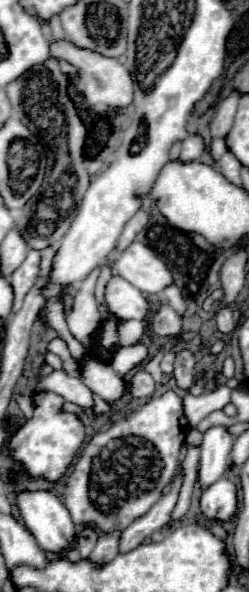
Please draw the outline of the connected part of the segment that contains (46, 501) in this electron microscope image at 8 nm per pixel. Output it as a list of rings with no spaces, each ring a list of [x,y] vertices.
[[[21,492],[17,506],[23,522],[45,552],[61,554],[75,546],[75,524],[65,504],[49,492]]]

